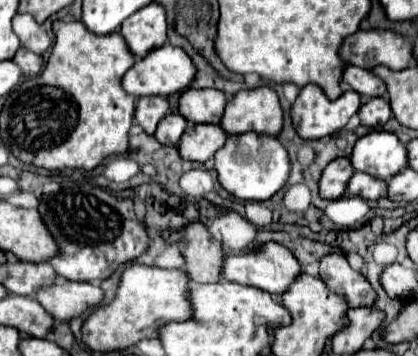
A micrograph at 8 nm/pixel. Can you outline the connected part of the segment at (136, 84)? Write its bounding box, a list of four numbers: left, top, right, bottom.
[122,45,196,97]

